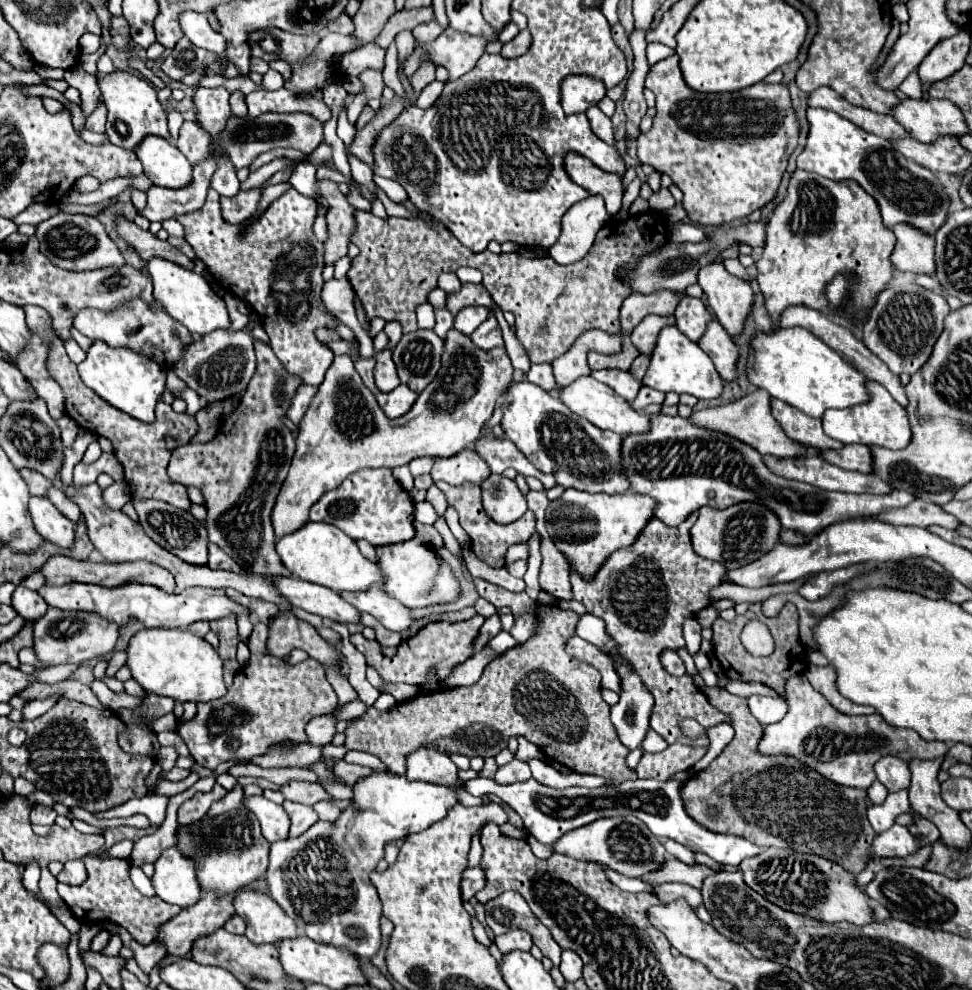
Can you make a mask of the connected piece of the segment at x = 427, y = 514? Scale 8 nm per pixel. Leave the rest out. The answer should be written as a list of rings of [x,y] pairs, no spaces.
[[[416,502],[414,504],[414,516],[416,516],[416,522],[420,522],[420,524],[434,524],[436,522],[436,512],[434,512],[434,508],[432,508],[432,504],[428,504],[428,502]]]

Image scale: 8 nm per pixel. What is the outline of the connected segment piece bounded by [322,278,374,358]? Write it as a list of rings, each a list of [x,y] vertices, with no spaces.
[[[332,278],[324,284],[322,290],[322,302],[326,304],[328,312],[338,318],[342,324],[346,324],[354,334],[356,340],[360,344],[360,354],[364,358],[370,358],[374,354],[372,348],[372,338],[368,336],[368,332],[362,328],[362,324],[356,318],[356,308],[354,308],[354,290],[348,278]]]

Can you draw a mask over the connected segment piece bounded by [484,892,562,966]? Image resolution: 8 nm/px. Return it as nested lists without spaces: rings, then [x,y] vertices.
[[[504,892],[498,898],[484,904],[486,910],[486,924],[492,928],[492,932],[504,934],[506,930],[524,930],[530,932],[534,944],[542,950],[546,958],[552,960],[554,966],[560,964],[560,946],[550,938],[550,932],[546,926],[542,926],[534,914],[528,910],[526,900],[516,892]]]

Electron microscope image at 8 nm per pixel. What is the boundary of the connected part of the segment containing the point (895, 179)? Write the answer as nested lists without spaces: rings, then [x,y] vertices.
[[[808,108],[808,122],[808,144],[798,156],[798,168],[836,182],[858,182],[878,202],[886,228],[892,228],[894,224],[910,224],[920,232],[934,236],[934,232],[946,222],[950,198],[944,192],[942,182],[936,180],[934,172],[904,158],[888,140],[868,134],[836,112]]]

